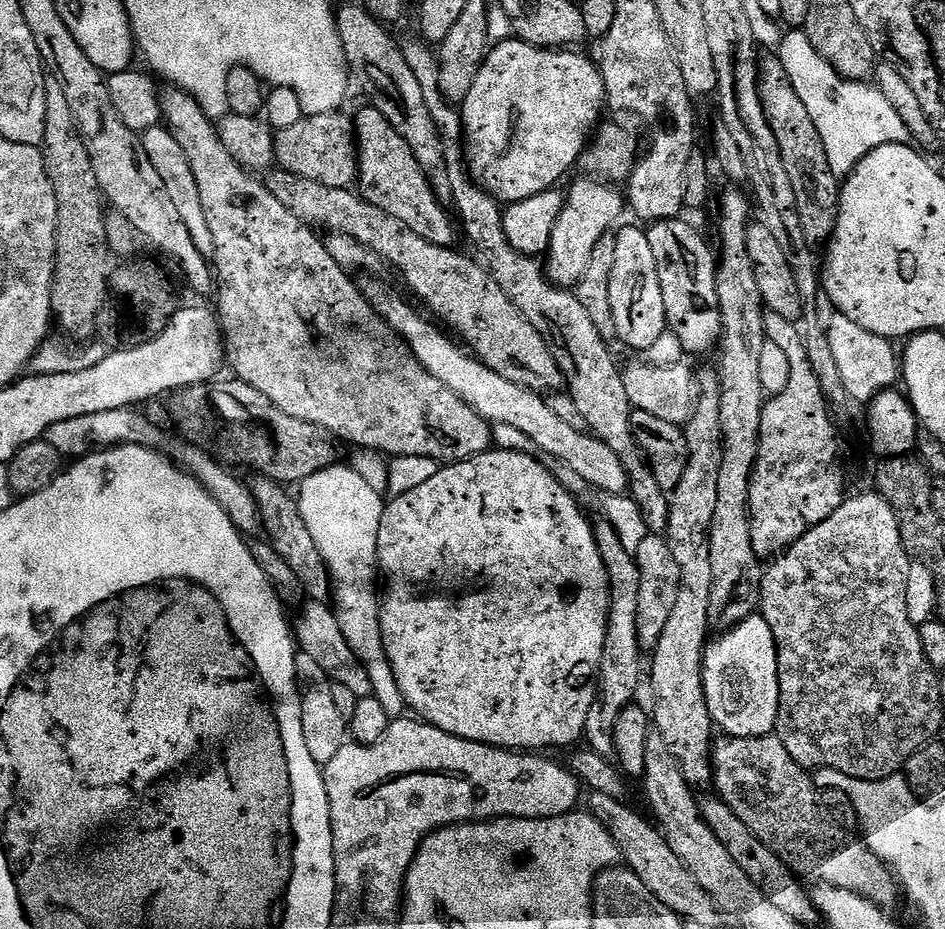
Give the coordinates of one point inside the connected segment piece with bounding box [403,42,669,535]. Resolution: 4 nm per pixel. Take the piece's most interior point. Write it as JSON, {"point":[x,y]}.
{"point":[593,379]}

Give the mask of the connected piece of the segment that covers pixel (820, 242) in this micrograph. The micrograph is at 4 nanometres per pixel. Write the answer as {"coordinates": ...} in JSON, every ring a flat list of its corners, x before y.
{"coordinates":[[779,55,765,56,768,57,759,61,762,106,766,110,770,130,774,130,774,139,778,141,782,166,786,166,786,175,789,176,790,186,794,189,794,202,798,202,802,235,813,250,820,250,831,237,832,227,836,224,836,216,840,212,842,180,834,174,834,170,830,170,830,158,826,158,826,146,822,146,818,126,814,126,814,118,810,118,802,98,798,98,798,90,794,90,794,82,790,82,786,66,782,66]]}

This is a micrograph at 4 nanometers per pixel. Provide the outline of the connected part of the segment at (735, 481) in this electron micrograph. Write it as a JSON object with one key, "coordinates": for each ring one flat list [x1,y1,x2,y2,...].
{"coordinates":[[728,186,720,196,720,248,718,244,718,267,716,269,716,289,718,308,722,314,723,332,720,334,720,409,722,410,722,430,724,431,724,453,722,470,718,470,718,502,714,505,714,522,710,526,710,618,709,625,716,630,729,630,741,624,747,616,753,615,760,607,760,580,764,576,761,557,757,556,750,538,750,478,758,458,760,445,760,423,766,403,766,393,762,386,761,351,764,339,764,313,762,294,758,294,758,278,754,278,754,262,750,262,750,249,746,246,748,226,754,216,754,204,749,193,740,186]]}

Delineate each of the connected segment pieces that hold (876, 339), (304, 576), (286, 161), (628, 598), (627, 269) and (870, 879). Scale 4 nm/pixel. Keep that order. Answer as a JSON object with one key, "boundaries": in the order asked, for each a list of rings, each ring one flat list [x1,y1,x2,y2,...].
{"boundaries":[[[836,313,831,319,831,327,827,331,830,350,833,351,834,362,841,371,842,382,847,393,858,404,871,403,873,397,882,391,891,389,900,376,898,354,895,345,887,337,872,334,846,315]],[[262,475,255,477,256,485,251,485,252,495,256,498,256,505,260,511,260,523,263,535,282,558,294,570,301,589,309,592,311,599,316,602,328,602,333,599,332,578,328,574,328,566,325,564,322,554,318,554,318,546,314,546,314,537,310,530,306,530,306,522,302,522,299,503,294,499,287,487,267,480]],[[343,111,323,112,313,116,305,114,301,120,294,122,294,126,286,126,275,133,276,159,275,163,281,169,298,178,310,178,310,182,318,182,321,186,335,188,352,188,358,180,356,166,356,129,351,115,344,116]],[[600,522,594,528,596,541,598,542,598,554,602,554,602,560,608,571,608,582,612,591,610,614,608,615,608,625,606,626,606,646,602,648,602,662,600,663,600,678,598,681,598,702,590,706,590,714,586,714,586,726,584,727,583,739,588,740,587,747,599,756,609,758,615,757,614,750,614,726,618,726,618,718,626,706,630,706,637,699,636,691,640,688,640,675,645,675,646,668,640,665,640,655,642,649,638,638,638,566,634,556,627,552,622,546,622,541,618,538,614,526,607,522]],[[624,228,616,232,618,251,610,274,610,306,614,310,616,340,644,354,664,332,669,331,669,326,666,306,662,302,662,286,658,282,658,262,654,262,654,250,650,250,647,231,640,228]],[[721,735,715,741,712,750,712,778,719,799,724,800,782,862,791,868,797,876,807,878,813,876,813,881,822,884,833,884,842,890,850,890,865,896,873,903,889,906,898,900,898,885,891,868,882,863,868,849,859,835,851,836,846,829,840,828,838,821,832,817,832,812,820,801,821,793,816,787,816,781,794,758,790,758,790,750,782,746,776,735,755,736,754,738,738,738,737,736]]]}

